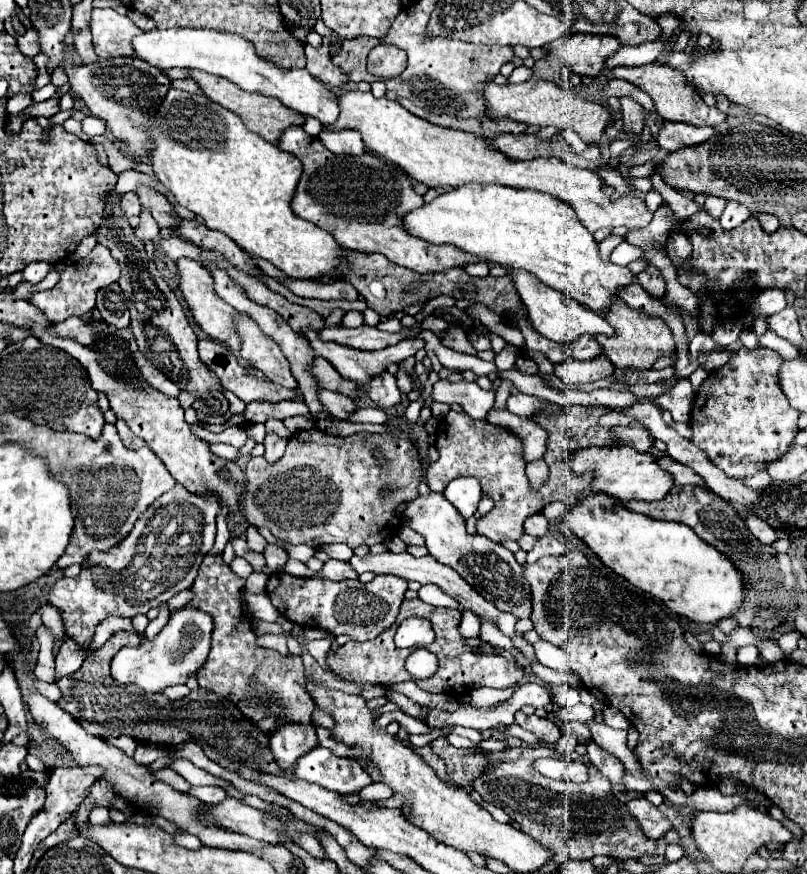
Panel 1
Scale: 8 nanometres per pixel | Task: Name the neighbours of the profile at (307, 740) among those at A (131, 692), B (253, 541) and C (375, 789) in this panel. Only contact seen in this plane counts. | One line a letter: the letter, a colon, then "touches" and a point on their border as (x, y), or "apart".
A: touches (275, 759)
B: apart
C: apart

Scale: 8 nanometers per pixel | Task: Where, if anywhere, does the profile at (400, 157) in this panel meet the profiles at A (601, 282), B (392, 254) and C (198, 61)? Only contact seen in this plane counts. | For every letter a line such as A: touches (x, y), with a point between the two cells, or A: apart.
A: touches (537, 191)
B: touches (389, 162)
C: touches (337, 116)

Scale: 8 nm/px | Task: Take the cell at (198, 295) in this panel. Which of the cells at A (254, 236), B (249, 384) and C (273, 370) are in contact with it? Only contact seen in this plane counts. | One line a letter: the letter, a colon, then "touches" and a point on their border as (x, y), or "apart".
A: apart
B: touches (224, 344)
C: touches (237, 332)

